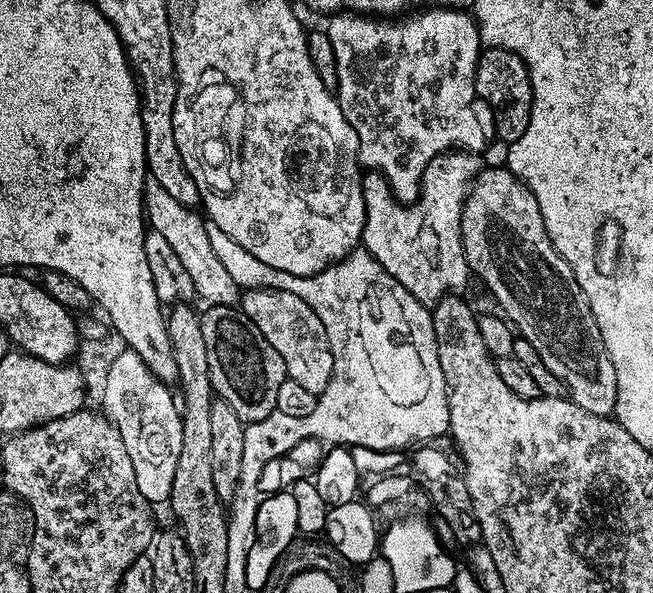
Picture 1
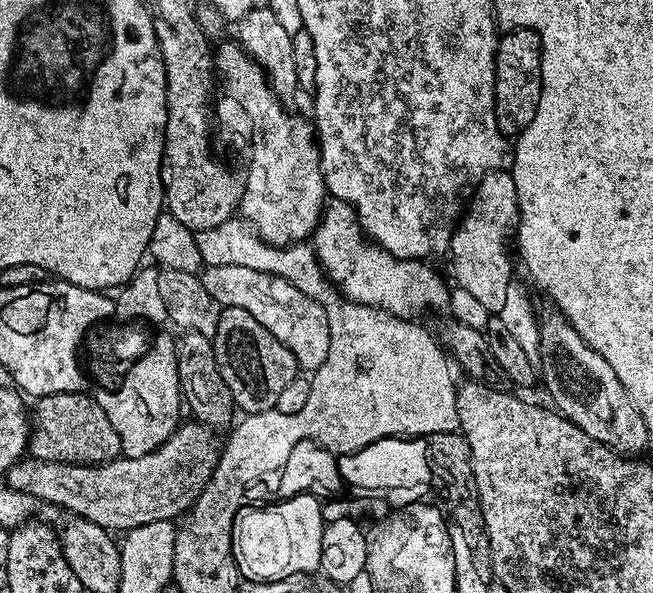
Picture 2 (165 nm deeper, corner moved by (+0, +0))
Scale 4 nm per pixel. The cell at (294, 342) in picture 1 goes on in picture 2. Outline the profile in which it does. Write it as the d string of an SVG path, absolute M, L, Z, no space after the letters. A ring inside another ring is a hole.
M207 265L199 273L202 286L206 286L206 294L214 298L221 308L237 308L246 310L246 314L254 314L290 354L294 354L297 365L304 370L315 370L326 362L326 354L330 354L330 322L326 318L326 310L320 302L302 294L298 286L286 282L286 278L278 278L274 274L266 274L262 270L250 270L250 266L214 266Z

